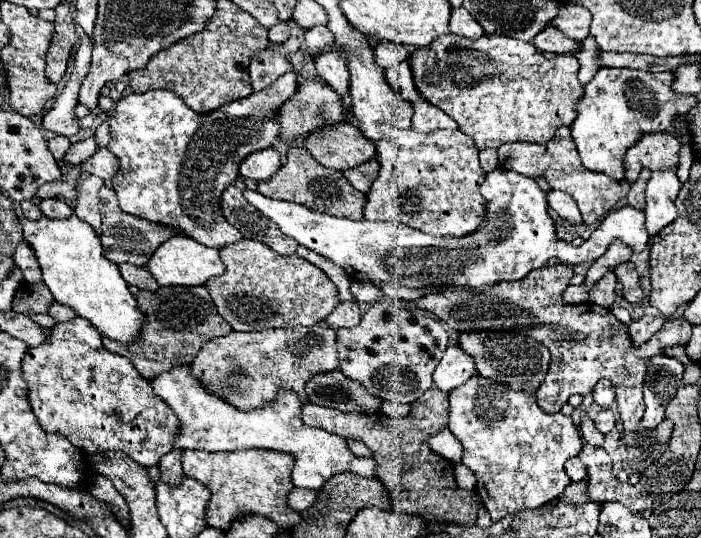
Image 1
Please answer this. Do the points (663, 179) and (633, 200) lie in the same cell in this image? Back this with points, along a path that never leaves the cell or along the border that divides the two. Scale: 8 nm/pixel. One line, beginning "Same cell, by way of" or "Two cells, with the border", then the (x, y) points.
Two cells, with the border (643, 210), (645, 208), (645, 191), (648, 182), (651, 178), (651, 171)

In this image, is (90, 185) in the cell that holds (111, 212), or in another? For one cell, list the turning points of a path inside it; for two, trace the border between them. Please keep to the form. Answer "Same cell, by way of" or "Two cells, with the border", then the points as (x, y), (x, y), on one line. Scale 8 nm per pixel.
Two cells, with the border (99, 235), (101, 234), (102, 221), (101, 214), (99, 211), (98, 194), (99, 191), (102, 189), (102, 186), (105, 185)

